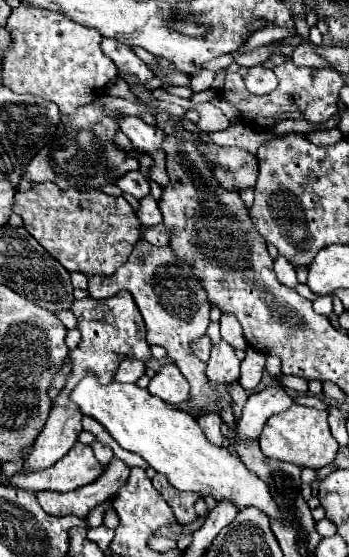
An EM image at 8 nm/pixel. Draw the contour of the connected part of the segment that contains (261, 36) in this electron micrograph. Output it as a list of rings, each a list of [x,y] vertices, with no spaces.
[[[267,27],[254,32],[242,46],[245,51],[250,51],[258,47],[269,45],[274,41],[280,41],[296,34],[295,29],[287,27]]]

